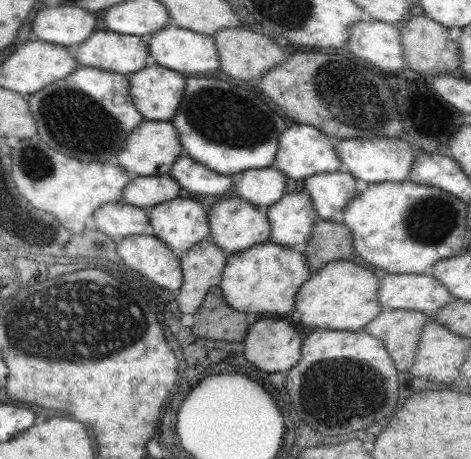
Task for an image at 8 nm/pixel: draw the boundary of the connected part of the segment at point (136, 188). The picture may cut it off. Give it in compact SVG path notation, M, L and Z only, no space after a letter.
M169 174L135 176L123 189L121 202L147 210L179 196L180 186Z

